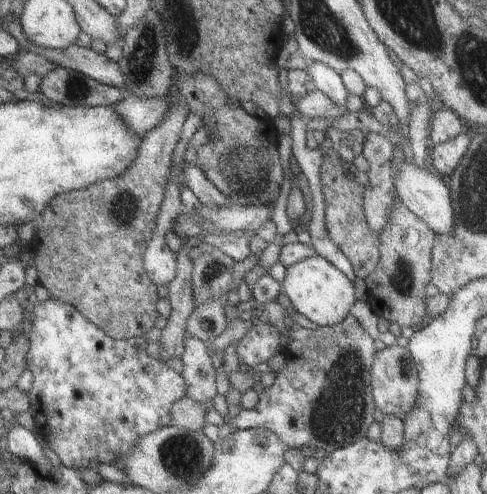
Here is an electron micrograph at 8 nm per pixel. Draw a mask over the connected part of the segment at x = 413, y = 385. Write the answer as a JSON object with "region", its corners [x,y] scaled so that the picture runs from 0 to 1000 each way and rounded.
{"region":[[[825,698],[782,700],[760,743],[760,777],[770,826],[830,850],[834,834],[846,826],[858,802],[858,749],[846,733],[846,717]]]}

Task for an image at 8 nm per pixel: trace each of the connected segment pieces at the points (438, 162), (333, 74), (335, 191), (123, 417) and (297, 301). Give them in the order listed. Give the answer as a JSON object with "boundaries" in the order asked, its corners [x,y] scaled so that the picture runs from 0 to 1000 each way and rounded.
{"boundaries":[[[[945,269],[936,279],[891,296],[885,324],[891,340],[918,362],[945,328],[967,287],[967,269]]],[[[628,121],[624,138],[645,166],[645,176],[663,186],[686,211],[710,221],[710,206],[719,190],[702,170],[700,148],[684,140],[678,132],[645,121]]],[[[682,300],[663,312],[657,340],[657,372],[661,372],[661,393],[665,393],[665,417],[669,417],[665,457],[669,457],[674,482],[723,532],[729,557],[749,565],[772,543],[780,526],[778,474],[756,462],[749,439],[747,377],[706,352],[702,322],[690,306]]],[[[99,605],[92,611],[76,609],[74,615],[66,613],[64,617],[62,640],[66,640],[68,658],[60,674],[60,711],[53,717],[57,747],[68,757],[66,783],[55,794],[60,806],[57,832],[68,844],[62,854],[68,856],[82,893],[97,899],[113,915],[131,943],[164,951],[187,947],[197,953],[201,937],[234,941],[238,937],[238,923],[242,919],[263,919],[287,883],[308,879],[308,874],[316,874],[335,862],[353,860],[353,846],[349,846],[345,834],[349,834],[353,818],[361,818],[380,800],[378,763],[372,755],[349,745],[341,735],[304,719],[300,713],[304,692],[298,692],[294,680],[265,686],[230,684],[214,668],[205,668],[205,664],[181,652],[148,615],[136,615],[136,611],[123,611],[123,607]]],[[[653,516],[622,522],[589,538],[577,585],[610,632],[657,662],[686,660],[702,652],[719,638],[719,626],[733,607],[727,573],[669,522]]]]}

